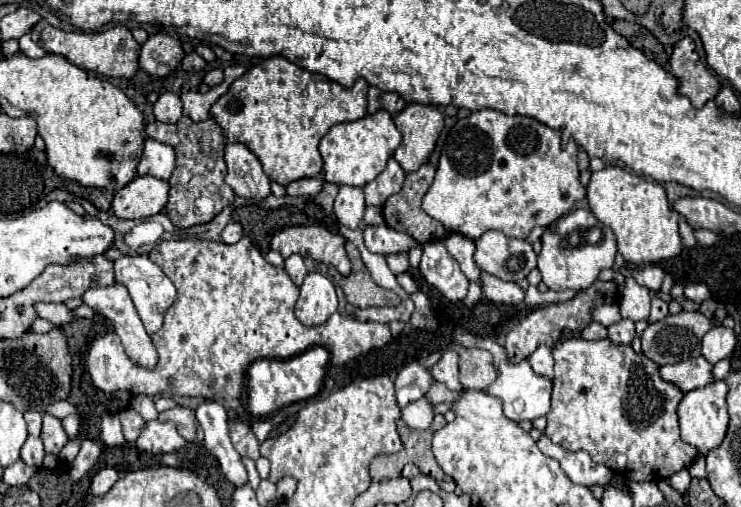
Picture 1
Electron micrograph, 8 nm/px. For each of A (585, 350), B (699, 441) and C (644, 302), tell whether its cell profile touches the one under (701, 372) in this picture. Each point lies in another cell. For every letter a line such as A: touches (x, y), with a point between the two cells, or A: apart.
A: touches (669, 381)
B: touches (700, 387)
C: apart

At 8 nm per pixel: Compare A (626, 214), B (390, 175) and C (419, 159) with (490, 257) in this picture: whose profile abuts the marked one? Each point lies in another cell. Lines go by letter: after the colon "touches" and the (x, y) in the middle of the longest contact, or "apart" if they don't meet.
A: apart
B: apart
C: apart

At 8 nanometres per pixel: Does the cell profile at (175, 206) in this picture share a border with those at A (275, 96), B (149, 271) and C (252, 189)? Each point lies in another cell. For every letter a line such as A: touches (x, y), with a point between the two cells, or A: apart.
A: touches (220, 127)
B: apart
C: touches (225, 172)

